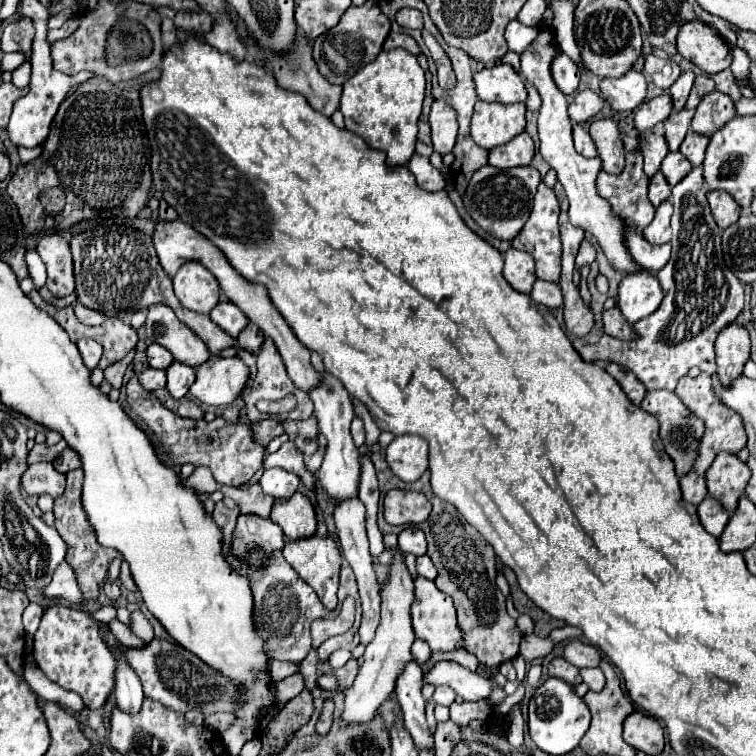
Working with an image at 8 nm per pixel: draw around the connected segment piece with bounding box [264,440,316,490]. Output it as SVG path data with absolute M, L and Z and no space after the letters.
M288 440L286 444L282 444L278 452L268 454L266 460L264 460L264 466L266 466L266 468L280 466L280 468L284 468L284 470L288 470L288 472L298 474L298 478L302 480L302 484L304 484L308 490L314 490L314 488L316 488L314 474L306 468L302 452L298 452L298 448L296 448L290 440Z

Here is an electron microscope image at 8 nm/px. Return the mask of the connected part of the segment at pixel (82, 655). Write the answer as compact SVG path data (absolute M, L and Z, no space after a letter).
M48 606L40 628L34 634L34 660L38 668L64 690L76 692L88 708L102 708L108 694L114 690L114 652L104 644L98 624L72 606Z

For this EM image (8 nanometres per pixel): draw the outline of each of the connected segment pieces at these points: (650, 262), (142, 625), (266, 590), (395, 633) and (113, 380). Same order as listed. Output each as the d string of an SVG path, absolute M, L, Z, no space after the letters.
M624 222L626 230L624 230L624 244L632 256L632 260L646 270L658 272L660 268L664 268L664 264L670 258L670 244L650 244L648 240L644 240L642 234L638 234L632 226L628 226Z
M136 610L136 612L132 612L132 632L136 634L136 636L140 636L142 640L146 640L146 642L150 642L152 638L154 638L154 632L152 632L152 626L150 626L150 622L146 620L146 616L140 612L140 610Z
M279 550L268 556L266 566L260 572L250 572L248 576L254 592L254 622L258 634L266 640L266 654L272 660L302 662L312 648L310 624L331 612L322 606L316 592L296 574Z
M396 554L394 562L390 564L390 580L382 588L382 620L376 630L374 640L366 646L364 652L364 664L360 666L360 672L354 680L352 688L346 688L346 702L344 702L344 714L342 718L346 722L370 722L376 708L390 696L394 690L394 680L398 680L398 672L402 670L402 664L408 664L414 660L410 646L414 642L414 630L412 630L412 620L410 620L410 606L414 602L414 584L412 576L406 570L406 564L400 556Z
M130 352L126 358L122 358L120 362L114 362L110 364L106 370L104 370L104 378L112 384L112 388L120 388L122 386L122 378L124 378L124 372L128 368L128 364L134 360L134 352Z

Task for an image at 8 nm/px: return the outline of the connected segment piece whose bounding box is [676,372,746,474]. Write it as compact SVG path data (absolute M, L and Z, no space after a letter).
M702 372L698 378L684 376L678 382L676 394L690 408L690 412L694 412L696 416L700 416L704 420L704 424L706 424L706 434L704 434L702 444L700 444L700 456L698 456L698 460L694 464L694 470L698 474L704 474L710 468L710 464L714 462L714 458L716 458L718 452L726 450L730 454L738 454L746 446L746 430L744 430L742 418L732 408L726 408L722 402L718 402L718 398L714 396L714 386L712 386L710 374L704 374Z

